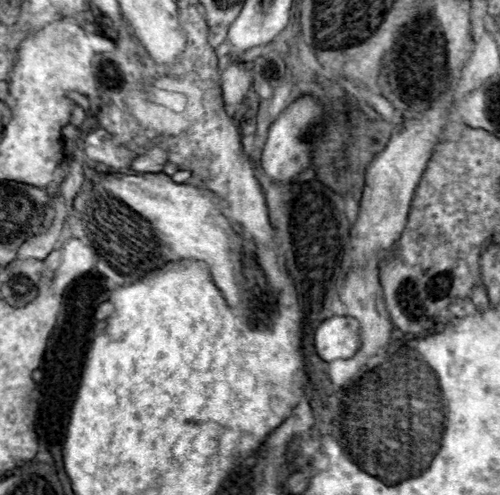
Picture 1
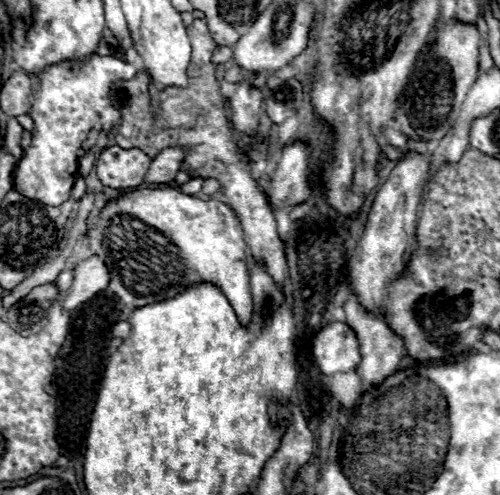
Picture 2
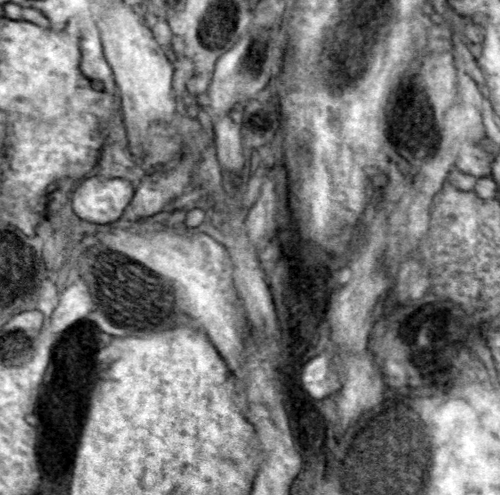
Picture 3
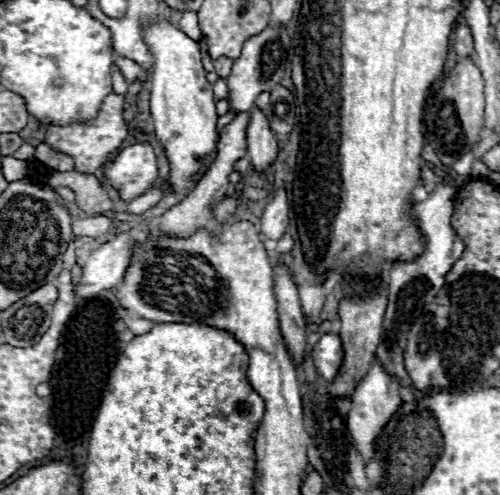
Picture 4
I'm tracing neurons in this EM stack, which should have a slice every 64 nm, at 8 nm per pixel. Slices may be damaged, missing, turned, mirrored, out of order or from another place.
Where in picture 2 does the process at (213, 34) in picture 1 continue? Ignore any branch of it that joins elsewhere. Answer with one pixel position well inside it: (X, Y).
(222, 56)

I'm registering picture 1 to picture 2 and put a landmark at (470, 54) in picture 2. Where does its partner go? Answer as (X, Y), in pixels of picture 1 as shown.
(464, 29)

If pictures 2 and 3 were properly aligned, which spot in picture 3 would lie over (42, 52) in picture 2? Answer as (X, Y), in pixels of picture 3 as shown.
(14, 85)

